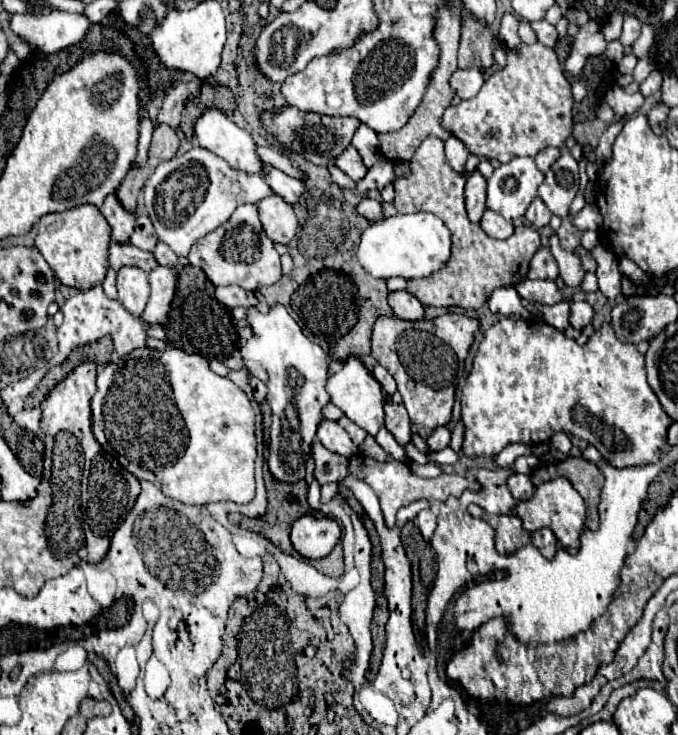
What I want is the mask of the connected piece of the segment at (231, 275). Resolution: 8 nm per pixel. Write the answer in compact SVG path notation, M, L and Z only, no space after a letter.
M256 205L238 207L232 217L216 231L200 237L192 245L188 261L190 265L202 267L214 285L240 285L246 291L256 291L264 285L274 285L282 277L280 255L258 221Z

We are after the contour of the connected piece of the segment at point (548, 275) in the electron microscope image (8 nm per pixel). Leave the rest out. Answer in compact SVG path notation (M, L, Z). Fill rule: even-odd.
M540 247L536 255L530 261L528 279L556 279L558 277L558 265L554 255L548 247Z

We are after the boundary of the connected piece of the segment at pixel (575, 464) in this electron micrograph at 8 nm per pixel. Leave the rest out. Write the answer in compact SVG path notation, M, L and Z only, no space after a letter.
M568 457L566 461L556 465L556 471L558 471L560 477L566 477L574 485L574 489L582 495L582 499L588 507L586 527L590 531L596 531L598 529L600 489L602 489L602 483L604 483L600 469L584 457Z

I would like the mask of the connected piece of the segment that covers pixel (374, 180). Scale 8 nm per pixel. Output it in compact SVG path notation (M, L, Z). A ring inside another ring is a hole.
M380 157L380 159L372 165L372 169L366 173L364 181L360 181L360 183L356 185L356 191L360 193L360 191L368 191L368 189L382 189L382 187L386 187L388 183L392 183L394 179L396 179L396 175L394 175L394 165L392 165L388 159Z

